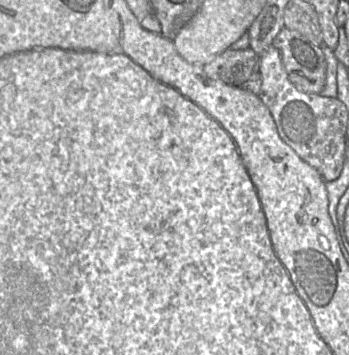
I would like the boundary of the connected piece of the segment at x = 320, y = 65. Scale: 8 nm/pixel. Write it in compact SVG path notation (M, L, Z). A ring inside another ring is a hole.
M283 27L272 45L280 52L289 80L297 89L319 94L325 85L326 62L321 48L301 33Z

